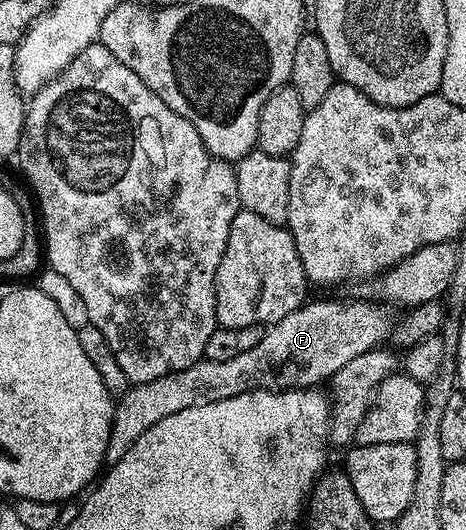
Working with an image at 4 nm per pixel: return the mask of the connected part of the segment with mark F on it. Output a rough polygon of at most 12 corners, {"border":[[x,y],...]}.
{"border":[[306,301],[251,352],[130,385],[106,463],[159,420],[252,390],[317,388],[378,349],[384,301]]}

